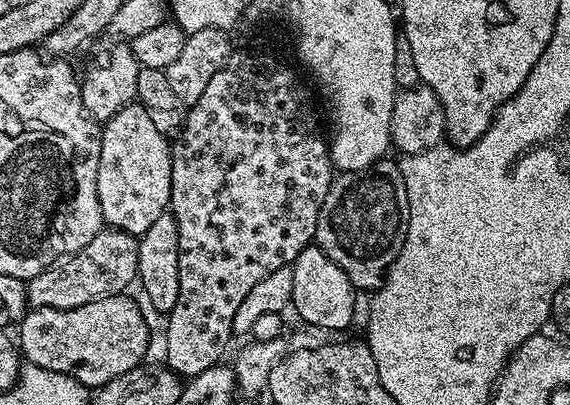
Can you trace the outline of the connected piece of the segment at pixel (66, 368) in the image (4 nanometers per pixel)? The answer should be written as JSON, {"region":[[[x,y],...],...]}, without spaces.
{"region":[[[127,293],[105,295],[71,309],[31,307],[17,324],[17,347],[22,358],[32,367],[65,373],[88,389],[104,387],[109,381],[135,370],[144,362],[143,354],[147,351],[147,323],[129,296]]]}

